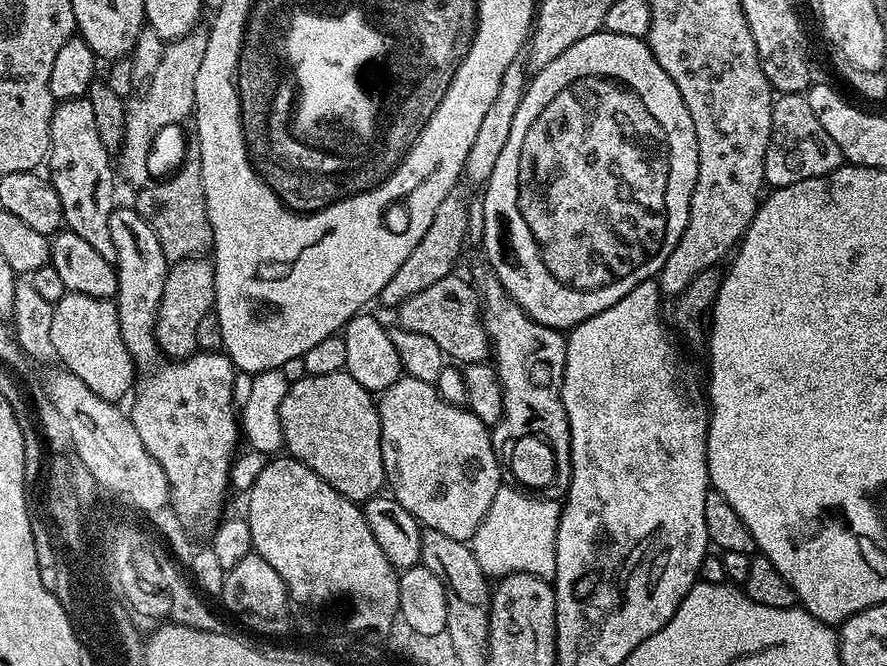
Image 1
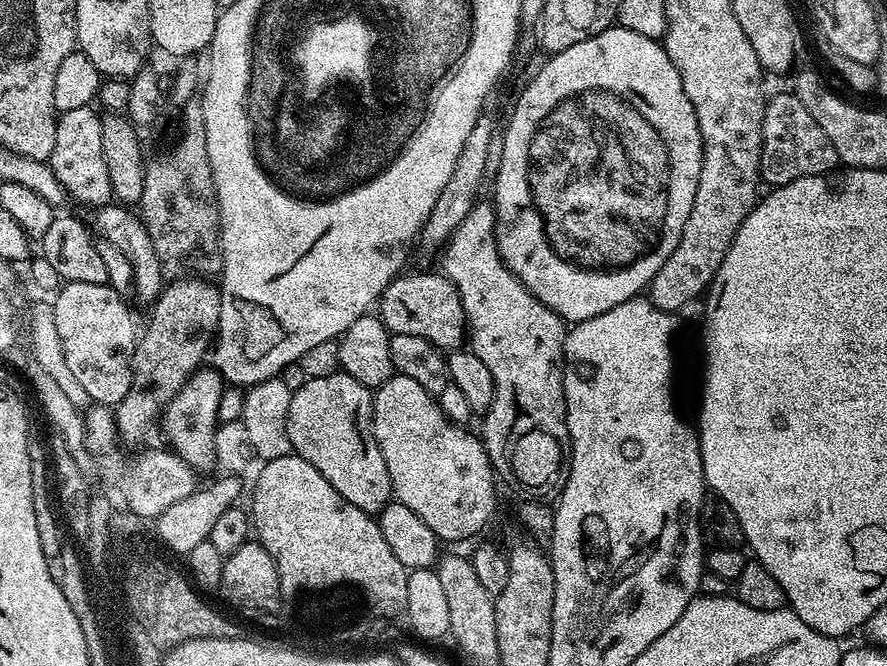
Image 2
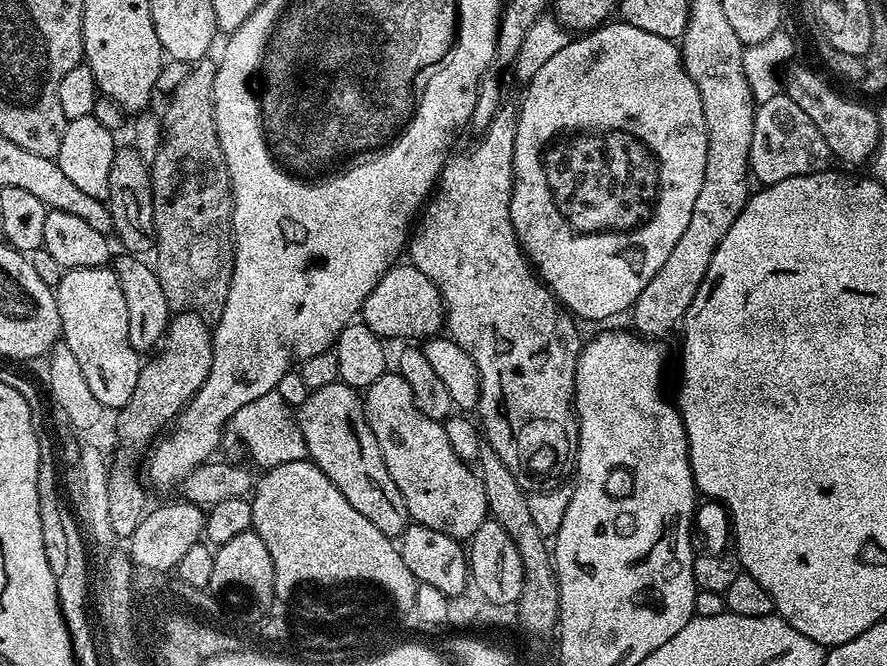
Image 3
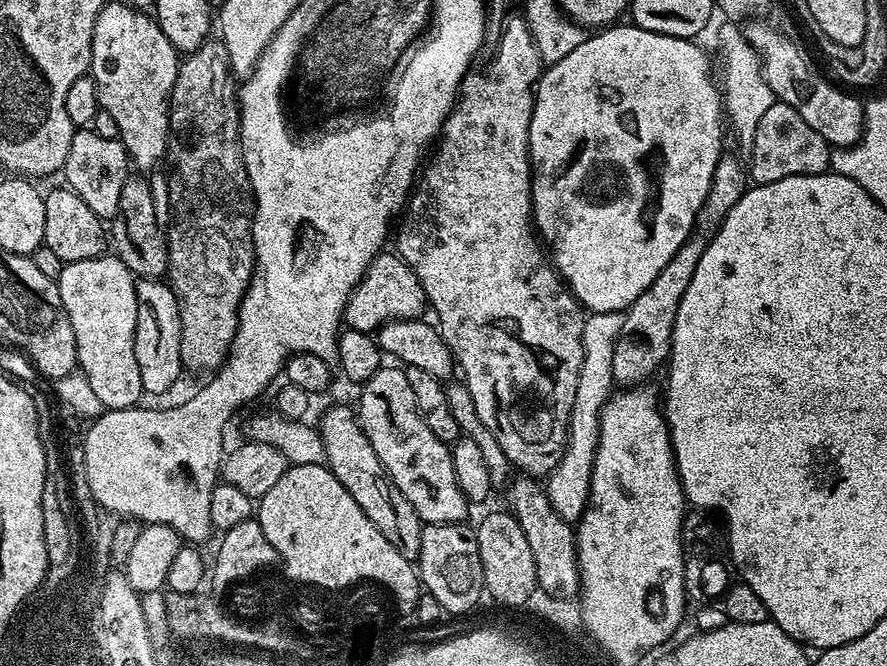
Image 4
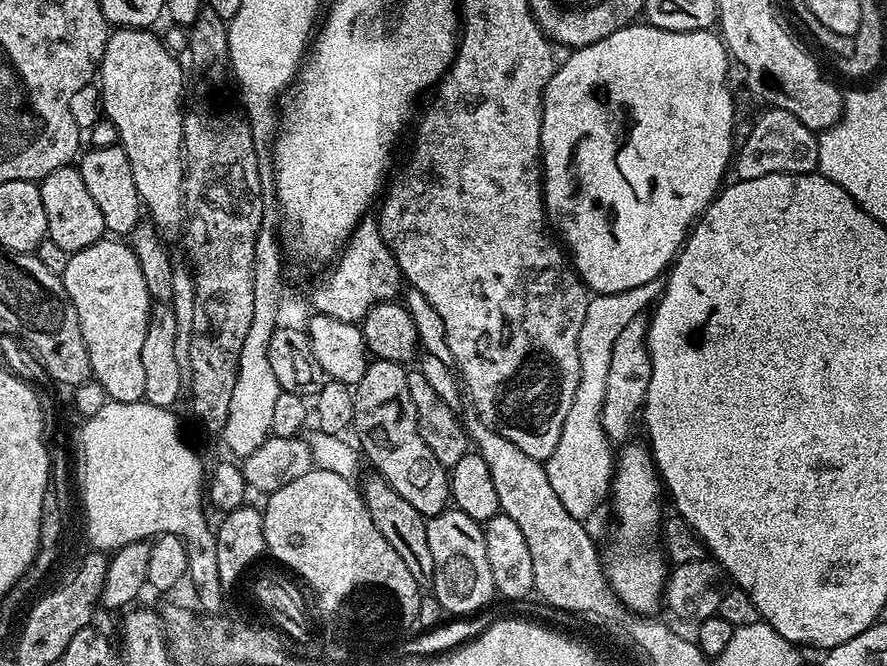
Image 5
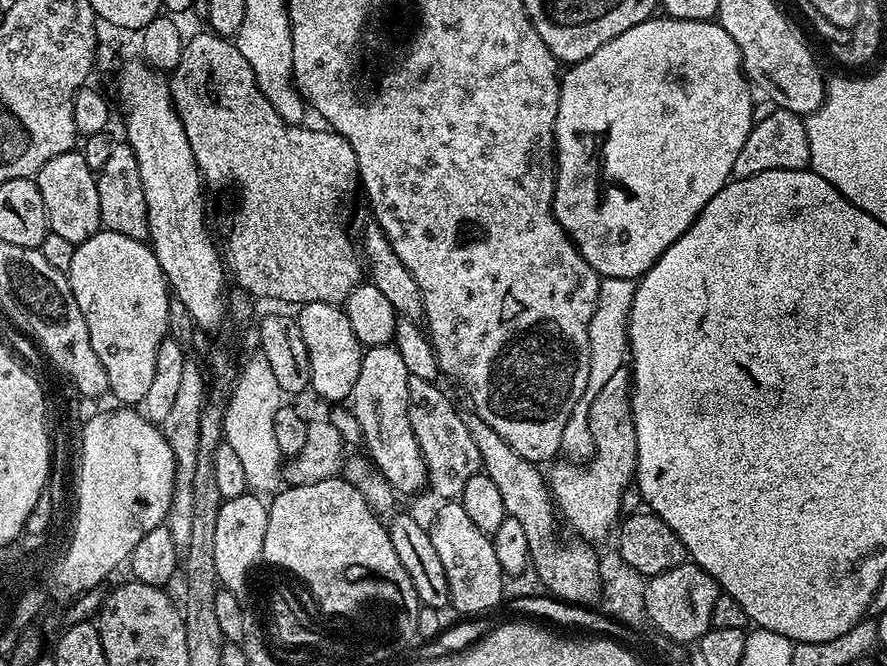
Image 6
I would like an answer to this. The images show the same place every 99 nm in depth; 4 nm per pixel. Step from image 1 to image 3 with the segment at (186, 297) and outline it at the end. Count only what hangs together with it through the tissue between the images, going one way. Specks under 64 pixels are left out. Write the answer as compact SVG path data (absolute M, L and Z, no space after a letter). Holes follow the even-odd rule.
M176 312L168 321L168 329L158 351L151 357L152 361L145 363L138 374L138 386L134 386L134 394L130 394L130 402L122 406L115 413L116 416L116 440L120 443L121 456L117 458L116 465L111 465L109 476L110 494L110 526L116 538L128 542L132 538L138 526L145 521L150 503L144 488L140 485L140 476L136 473L136 464L132 456L139 452L147 453L150 445L157 439L158 434L163 433L183 412L184 407L192 396L204 385L210 374L212 365L212 333L210 324L205 317L198 312Z

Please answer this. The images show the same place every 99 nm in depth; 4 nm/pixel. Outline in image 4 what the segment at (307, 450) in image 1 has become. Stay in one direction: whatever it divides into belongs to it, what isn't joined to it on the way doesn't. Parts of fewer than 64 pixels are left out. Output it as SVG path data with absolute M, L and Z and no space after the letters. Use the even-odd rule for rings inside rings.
M328 408L318 422L318 429L325 448L326 466L332 471L334 478L338 478L342 486L346 486L350 498L354 498L354 502L362 506L362 514L366 514L366 518L370 518L370 522L378 526L382 538L386 538L386 542L390 542L390 546L394 546L394 550L398 550L402 558L419 561L424 524L414 506L406 502L406 494L402 494L402 490L394 486L378 454L374 454L374 446L370 446L357 413L348 408Z

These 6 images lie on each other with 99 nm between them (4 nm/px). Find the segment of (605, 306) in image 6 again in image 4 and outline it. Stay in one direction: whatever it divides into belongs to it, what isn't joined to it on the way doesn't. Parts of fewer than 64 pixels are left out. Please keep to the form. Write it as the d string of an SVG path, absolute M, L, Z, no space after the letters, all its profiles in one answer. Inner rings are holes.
M619 312L589 313L584 320L582 366L579 367L578 385L568 419L567 443L558 466L552 473L549 473L544 484L545 492L555 513L563 521L571 524L579 521L588 504L594 454L597 452L598 434L600 433L600 414L614 386L612 379L614 346L620 336L623 321L624 315Z

